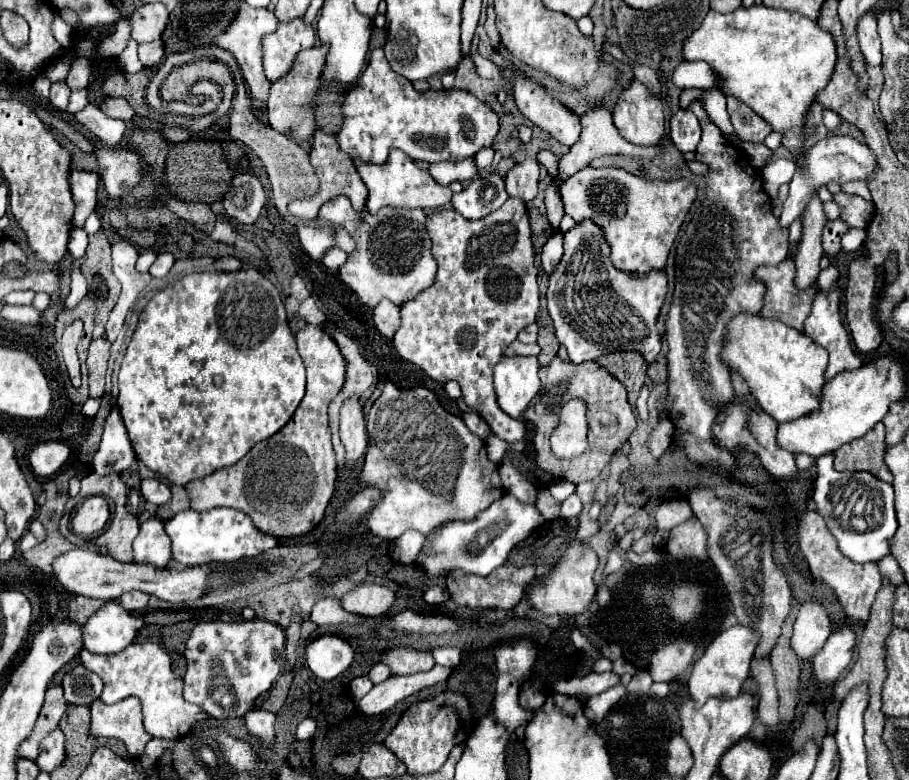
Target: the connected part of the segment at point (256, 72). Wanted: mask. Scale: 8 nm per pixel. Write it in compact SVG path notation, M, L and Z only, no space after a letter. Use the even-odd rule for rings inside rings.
M242 2L236 20L226 28L226 32L222 36L218 36L214 40L214 44L218 44L220 48L232 52L234 58L238 60L242 76L244 76L244 82L248 86L252 108L258 110L258 112L264 112L268 108L268 94L270 94L270 82L264 76L264 66L262 66L262 38L266 34L274 32L276 28L278 28L276 16L270 10L266 10L266 8L252 8L246 2Z

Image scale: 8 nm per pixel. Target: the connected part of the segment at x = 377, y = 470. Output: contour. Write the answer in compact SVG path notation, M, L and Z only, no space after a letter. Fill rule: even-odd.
M388 382L366 416L366 428L370 444L356 482L376 486L382 492L380 504L364 516L364 526L384 540L396 540L408 530L430 534L438 524L472 520L504 494L498 466L488 460L486 444L474 436L458 416L446 412L436 396L426 388L398 390Z

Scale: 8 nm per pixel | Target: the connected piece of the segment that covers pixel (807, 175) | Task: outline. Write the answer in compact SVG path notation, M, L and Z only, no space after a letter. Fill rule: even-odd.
M842 134L826 136L824 140L820 140L806 152L806 170L796 170L796 174L790 182L788 200L784 202L784 208L780 214L780 228L790 228L790 224L802 214L804 202L808 202L808 198L814 192L818 192L820 186L828 184L830 180L834 180L838 184L844 184L850 180L868 182L870 176L876 172L876 164L878 164L876 156L866 144L860 144L858 140L854 140L850 136L842 136Z

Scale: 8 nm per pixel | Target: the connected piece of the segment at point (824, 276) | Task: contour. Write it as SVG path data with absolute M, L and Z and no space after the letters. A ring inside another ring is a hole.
M828 266L826 270L821 270L820 272L818 288L820 288L820 290L828 290L828 288L832 288L832 284L836 282L836 278L838 278L838 270L836 270L834 266Z

